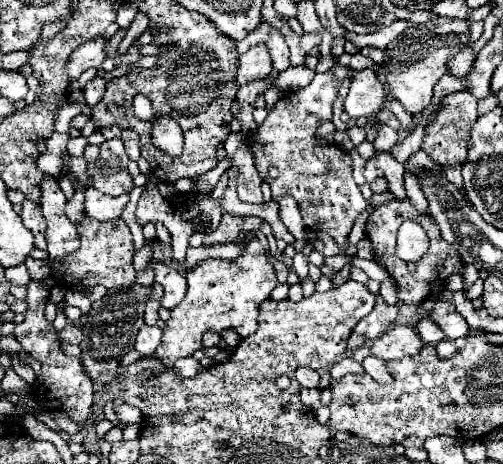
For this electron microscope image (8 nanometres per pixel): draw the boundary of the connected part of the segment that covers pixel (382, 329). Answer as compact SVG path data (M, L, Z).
M378 296L374 310L366 318L362 318L356 324L356 328L352 330L352 336L348 340L348 348L356 350L362 344L366 344L368 340L376 340L378 336L386 334L394 326L396 316L398 316L398 306L390 306L384 302L382 296Z

